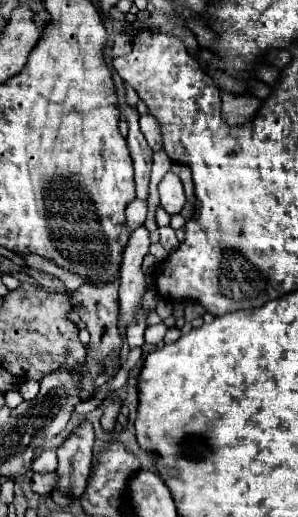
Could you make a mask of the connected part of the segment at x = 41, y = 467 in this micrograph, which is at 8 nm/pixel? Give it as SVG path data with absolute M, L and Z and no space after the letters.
M44 450L38 458L34 458L34 464L32 464L32 470L34 472L54 472L57 465L57 454L55 450Z

